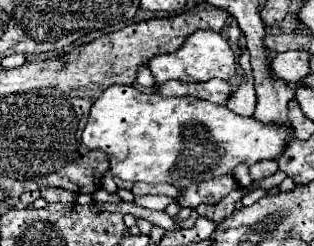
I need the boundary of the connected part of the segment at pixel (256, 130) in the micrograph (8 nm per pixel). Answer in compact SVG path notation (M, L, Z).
M110 86L90 108L82 140L90 150L106 152L110 172L126 182L168 182L186 188L208 176L232 174L238 164L252 166L284 152L290 130L260 124L194 96L166 98L138 92L134 86Z

